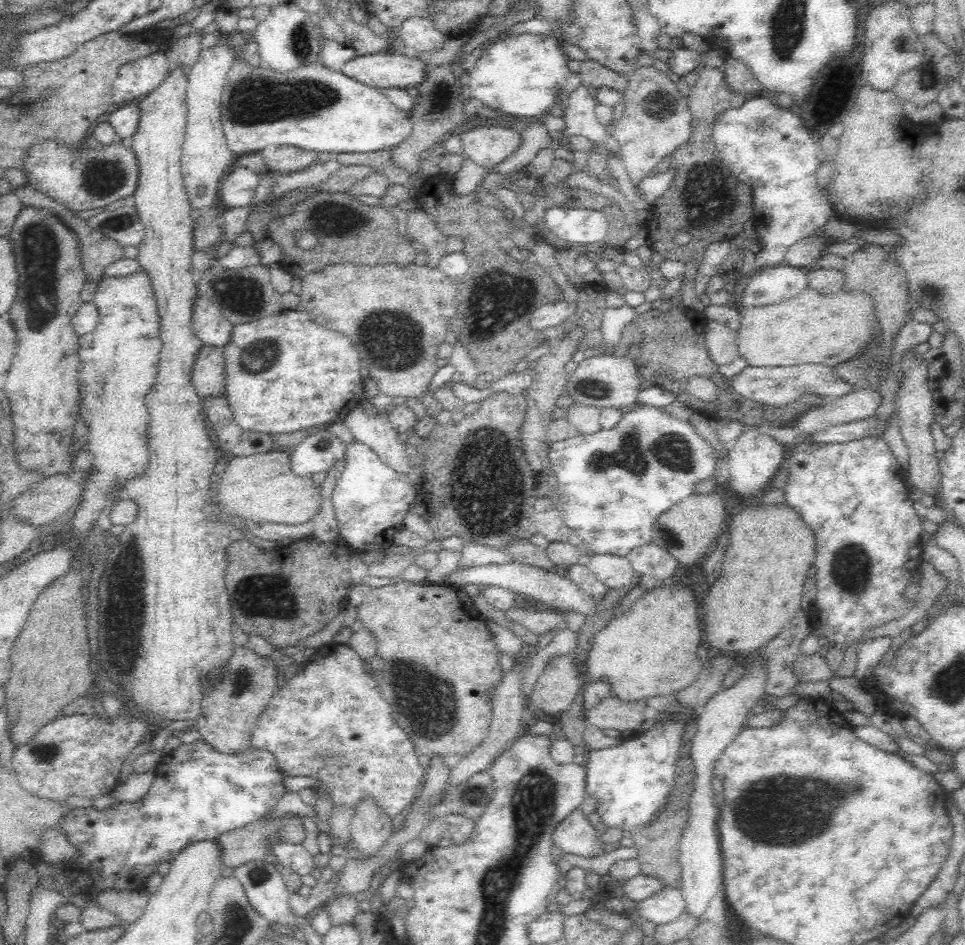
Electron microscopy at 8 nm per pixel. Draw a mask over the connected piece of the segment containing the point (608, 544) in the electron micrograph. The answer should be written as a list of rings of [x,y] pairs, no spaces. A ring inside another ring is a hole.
[[[636,401],[634,408],[621,414],[618,424],[597,434],[578,435],[549,443],[545,461],[556,479],[556,508],[566,526],[574,529],[584,543],[584,549],[598,554],[626,557],[629,550],[652,542],[656,520],[672,506],[692,495],[696,484],[718,474],[718,460],[712,447],[692,427],[665,408]]]

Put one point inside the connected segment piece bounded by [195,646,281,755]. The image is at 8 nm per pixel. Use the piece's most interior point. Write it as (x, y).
(231, 707)

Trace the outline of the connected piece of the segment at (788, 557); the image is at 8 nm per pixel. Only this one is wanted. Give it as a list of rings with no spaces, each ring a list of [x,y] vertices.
[[[787,504],[749,506],[729,516],[722,573],[702,598],[704,649],[746,660],[780,635],[801,609],[804,579],[815,553],[813,536]]]

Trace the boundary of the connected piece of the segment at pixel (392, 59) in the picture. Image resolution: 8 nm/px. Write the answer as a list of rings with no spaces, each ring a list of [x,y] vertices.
[[[385,51],[364,56],[356,56],[345,62],[339,71],[352,80],[366,86],[386,90],[386,88],[416,87],[423,81],[425,60],[413,58],[409,52],[403,55],[388,54]]]

